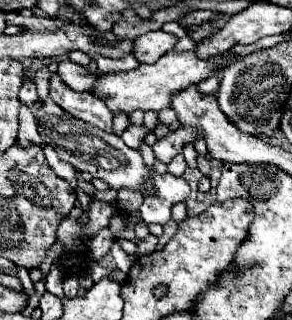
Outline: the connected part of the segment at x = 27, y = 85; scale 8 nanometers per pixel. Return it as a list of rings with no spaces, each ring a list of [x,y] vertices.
[[[25,78],[23,80],[23,86],[21,86],[21,92],[19,92],[19,100],[23,104],[33,104],[37,102],[37,90],[35,90],[35,82],[31,78]]]

